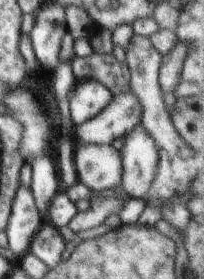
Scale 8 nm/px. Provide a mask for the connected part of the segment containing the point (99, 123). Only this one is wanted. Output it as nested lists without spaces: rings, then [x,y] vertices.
[[[132,91],[117,94],[95,118],[76,125],[75,141],[79,145],[115,145],[122,136],[140,126],[142,108]]]

